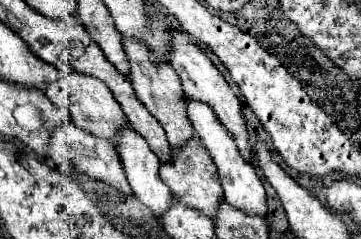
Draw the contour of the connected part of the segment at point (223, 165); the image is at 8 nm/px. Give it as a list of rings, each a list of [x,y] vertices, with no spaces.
[[[184,97],[186,107],[188,107],[188,119],[196,131],[196,135],[200,137],[202,145],[208,149],[210,157],[214,159],[216,167],[218,167],[218,175],[220,175],[220,183],[224,187],[224,199],[228,199],[228,203],[232,203],[234,207],[240,207],[248,213],[258,213],[258,215],[266,215],[266,193],[264,187],[254,171],[254,167],[240,155],[236,143],[234,143],[234,135],[230,135],[220,119],[216,117],[216,113],[212,113],[212,107],[208,107],[208,103]]]

